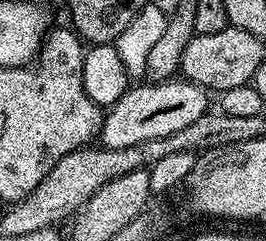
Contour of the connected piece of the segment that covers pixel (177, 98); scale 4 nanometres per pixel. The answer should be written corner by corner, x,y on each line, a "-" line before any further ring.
188,80
149,82
145,86
130,85
116,104
104,111
100,145
107,148
131,148
147,140
159,140
175,132
183,132
187,124
195,124
210,109
207,90

